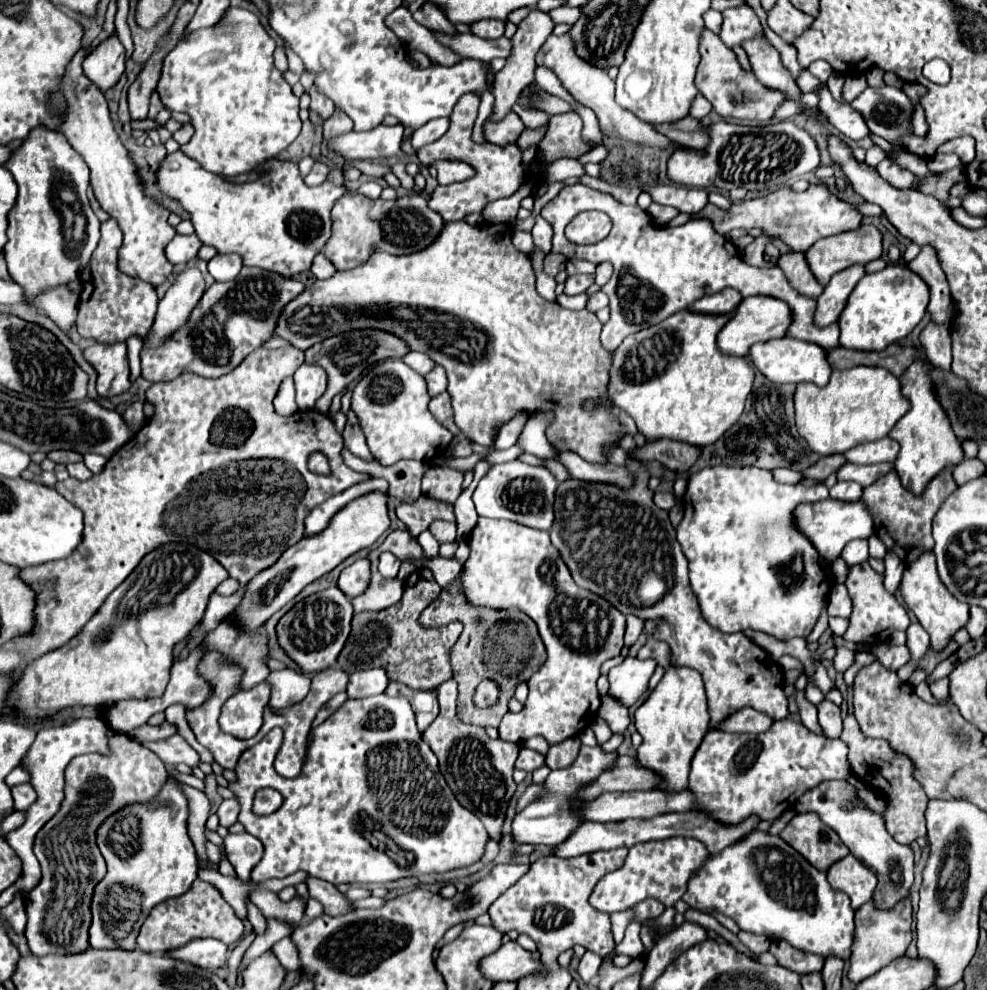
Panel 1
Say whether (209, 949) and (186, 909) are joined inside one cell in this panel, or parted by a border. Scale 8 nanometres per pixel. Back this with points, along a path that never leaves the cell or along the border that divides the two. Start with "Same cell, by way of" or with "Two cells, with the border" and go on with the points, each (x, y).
Two cells, with the border (168, 953), (187, 945), (190, 941), (194, 941), (195, 938), (207, 937), (217, 939), (224, 942), (228, 947)

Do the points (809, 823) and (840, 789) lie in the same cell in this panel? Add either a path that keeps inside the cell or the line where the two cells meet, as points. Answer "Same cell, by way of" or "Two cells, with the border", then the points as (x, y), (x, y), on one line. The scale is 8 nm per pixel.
Two cells, with the border (798, 813), (814, 812), (818, 814), (819, 818), (828, 827), (835, 830), (839, 835), (840, 841), (843, 841), (843, 844), (847, 846), (850, 853)

